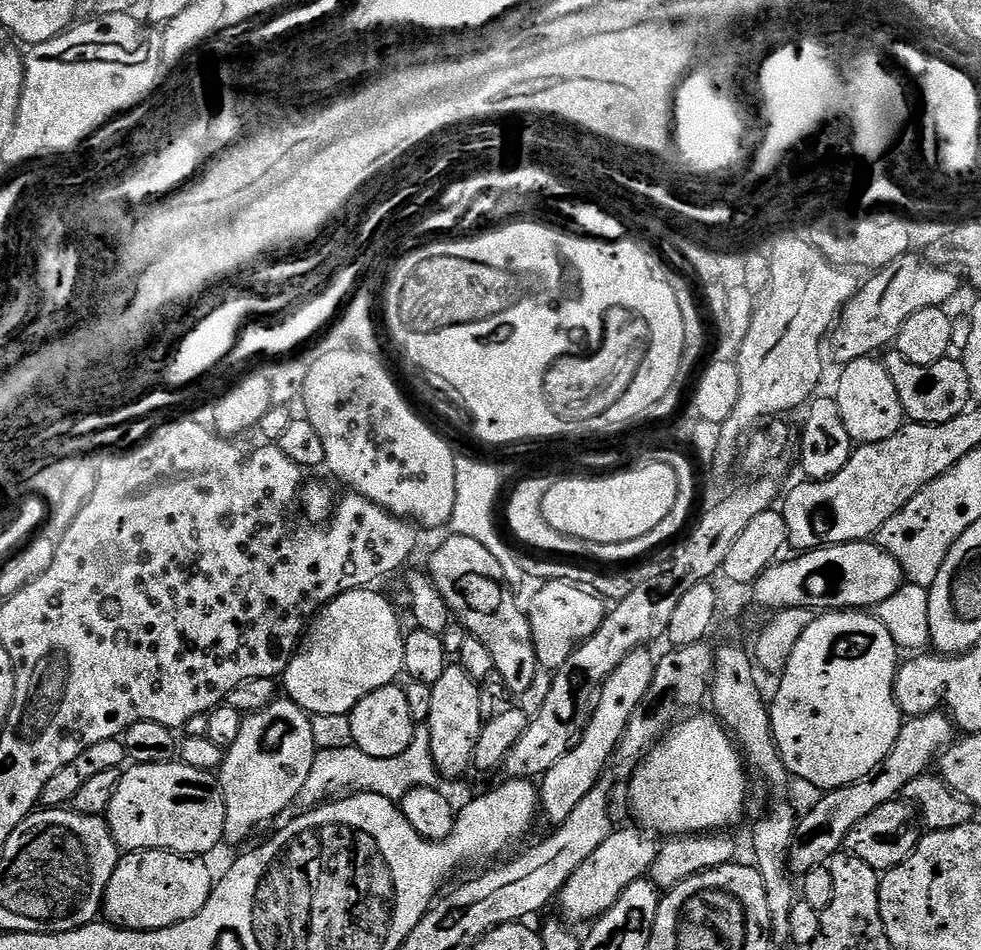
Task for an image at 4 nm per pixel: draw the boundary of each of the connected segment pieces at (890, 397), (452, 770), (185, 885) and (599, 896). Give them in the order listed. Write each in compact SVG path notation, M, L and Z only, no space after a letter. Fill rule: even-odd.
M867 358L843 365L839 371L840 381L836 384L834 403L838 414L842 418L842 426L846 426L846 434L850 434L853 442L857 445L873 444L898 434L898 430L904 427L906 423L904 407L898 398L898 390L894 390L894 382L890 378L888 371L884 368L883 363L876 358Z
M456 662L449 663L442 678L431 685L430 718L427 724L432 762L443 777L460 778L472 764L476 743L480 741L480 734L486 723L479 705L481 685Z
M145 850L121 855L118 866L106 886L102 916L107 923L118 928L129 928L132 932L153 932L174 926L178 922L186 922L186 918L194 918L206 906L214 887L214 875L204 865L205 861L190 856L179 856L176 852Z
M624 828L621 832L620 829L613 830L606 842L602 842L602 846L598 846L598 850L594 850L594 854L590 854L590 858L586 858L586 862L582 862L582 866L578 866L578 870L574 870L574 874L566 881L558 897L561 912L559 915L565 921L595 921L603 916L606 910L610 910L614 902L618 902L622 890L626 890L630 882L647 877L651 873L658 851L657 841L652 841L655 839L651 835L632 828Z

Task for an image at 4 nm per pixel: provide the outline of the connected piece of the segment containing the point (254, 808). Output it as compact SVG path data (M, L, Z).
M277 698L271 704L256 712L247 713L240 721L238 738L225 751L224 762L218 769L220 789L226 802L226 826L224 840L227 843L240 844L255 828L271 822L275 816L280 816L288 807L297 803L297 796L310 775L310 768L317 754L311 729L312 716L299 708L287 698Z

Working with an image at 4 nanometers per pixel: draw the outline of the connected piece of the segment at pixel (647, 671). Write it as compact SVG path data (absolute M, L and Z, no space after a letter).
M647 647L635 649L626 656L615 670L607 677L598 690L589 722L585 732L574 749L569 750L540 780L538 795L541 813L554 826L564 824L566 818L577 808L578 803L594 788L597 781L605 775L605 768L615 757L617 746L624 737L626 726L634 710L641 704L647 690L653 682L656 672L656 658Z

